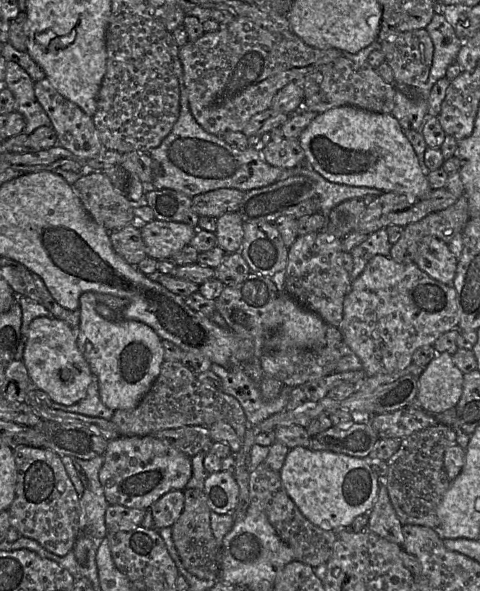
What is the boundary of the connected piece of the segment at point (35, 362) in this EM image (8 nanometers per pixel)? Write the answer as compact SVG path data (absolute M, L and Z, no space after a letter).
M53 316L37 317L30 323L22 358L34 387L45 392L54 403L65 406L81 401L86 396L92 381L92 371L78 347L76 332L77 329L73 329L66 322Z

